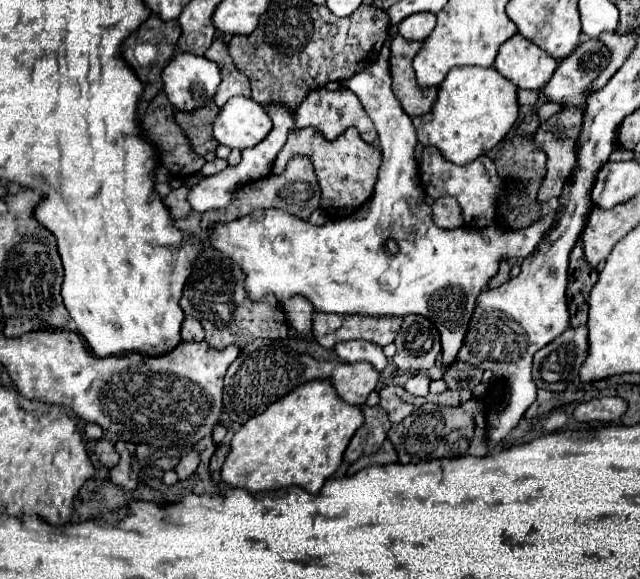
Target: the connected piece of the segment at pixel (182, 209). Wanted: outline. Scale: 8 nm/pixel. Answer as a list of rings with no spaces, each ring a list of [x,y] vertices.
[[[179,186],[169,196],[163,198],[165,204],[171,208],[171,216],[175,216],[175,220],[181,220],[191,212],[191,206],[187,202],[187,194],[189,194],[189,186]]]

